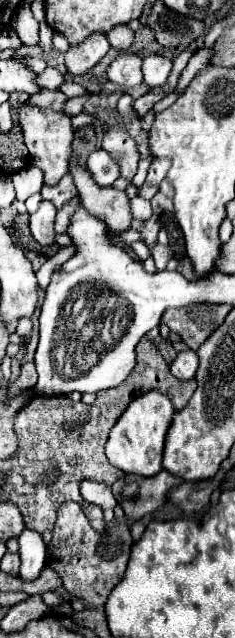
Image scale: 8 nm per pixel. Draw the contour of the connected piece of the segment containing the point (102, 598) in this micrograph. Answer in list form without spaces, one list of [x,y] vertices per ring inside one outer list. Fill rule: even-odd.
[[[67,501],[57,511],[57,523],[53,529],[51,547],[47,551],[47,565],[53,567],[63,579],[63,587],[77,599],[85,601],[89,607],[103,607],[109,593],[119,583],[125,573],[129,553],[131,553],[131,535],[129,525],[113,523],[107,527],[107,533],[97,533],[79,503]]]

